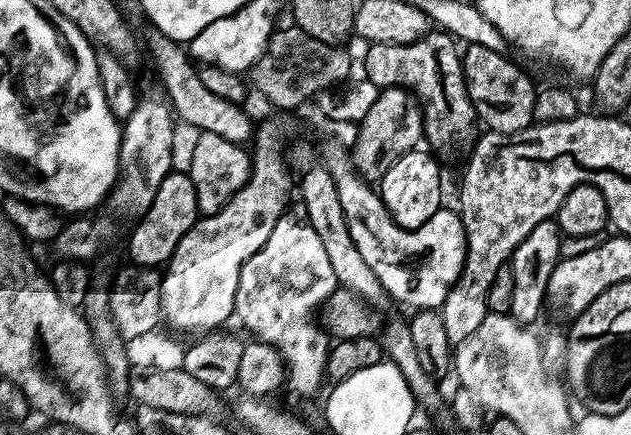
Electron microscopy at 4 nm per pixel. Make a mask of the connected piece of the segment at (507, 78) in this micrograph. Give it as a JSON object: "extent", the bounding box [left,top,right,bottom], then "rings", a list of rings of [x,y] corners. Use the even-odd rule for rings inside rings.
{"extent":[462,44,537,134],"rings":[[[469,44],[463,49],[462,63],[464,66],[464,85],[468,91],[468,97],[472,103],[472,111],[485,125],[485,129],[502,134],[514,134],[523,128],[531,128],[534,121],[534,98],[536,97],[537,85],[532,85],[532,80],[512,60],[507,60],[505,53],[495,53],[494,50],[485,46]]]}

